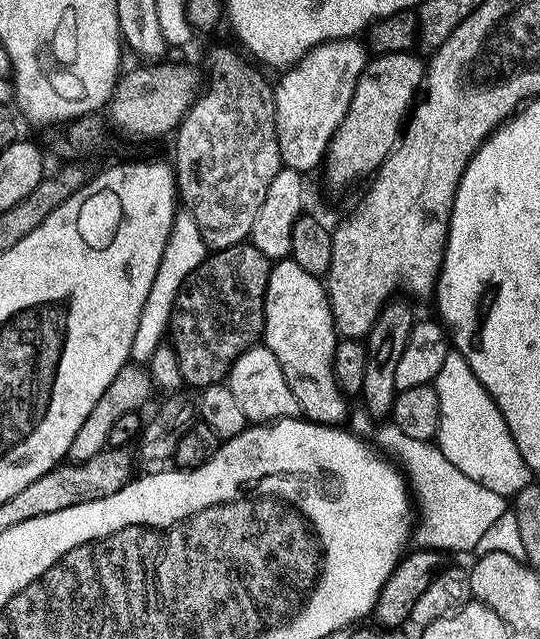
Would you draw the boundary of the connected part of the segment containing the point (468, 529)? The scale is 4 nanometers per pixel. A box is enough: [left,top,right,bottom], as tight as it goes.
[348,405,508,553]

